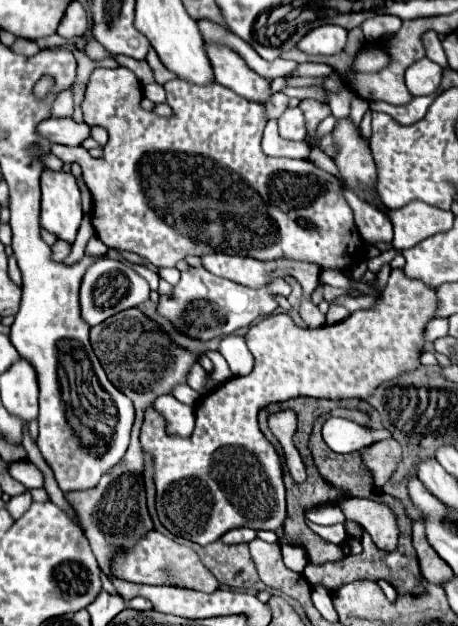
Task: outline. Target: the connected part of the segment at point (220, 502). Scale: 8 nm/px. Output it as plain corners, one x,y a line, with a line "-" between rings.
396,268
394,272
390,272
390,280
374,308
358,310
338,324
306,330
296,326
292,318
282,312
272,314
252,326
246,334
248,348
254,354
252,372
246,376
234,376
222,386
198,398
198,402
194,404
196,428
194,434
190,434
188,438
166,436
162,416
156,410
146,410
146,418
140,430
140,442
144,452
150,452
154,456
156,510
166,530
174,536
182,536
190,542
206,546
216,540
222,540
226,544
248,544
256,538
256,530
276,532
278,528
282,528
286,518
286,488
282,482
280,454
260,432
258,410
268,402
282,402
296,396
328,400
366,400
382,382
396,378
406,370
416,370
422,366
420,356
428,346
428,342
424,340
424,330
426,324
436,318
436,312
436,288
406,278
406,274
402,274
402,268

